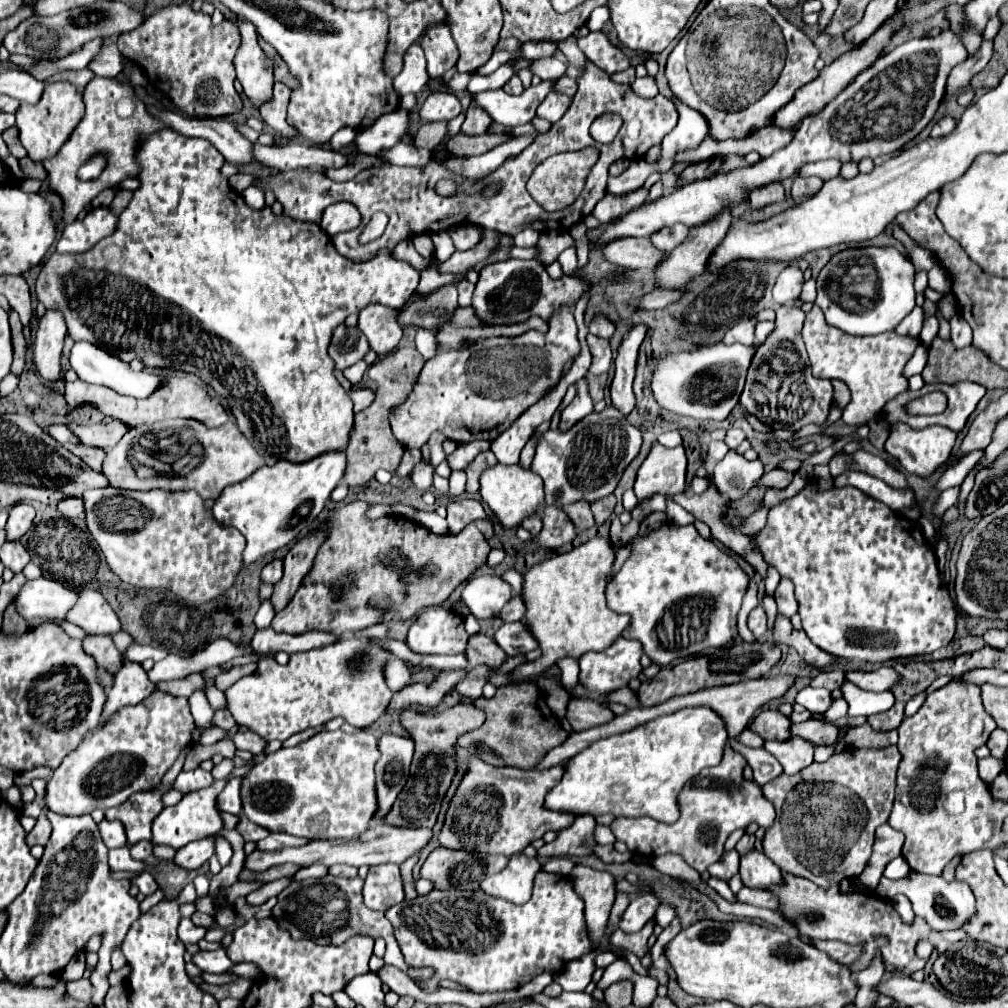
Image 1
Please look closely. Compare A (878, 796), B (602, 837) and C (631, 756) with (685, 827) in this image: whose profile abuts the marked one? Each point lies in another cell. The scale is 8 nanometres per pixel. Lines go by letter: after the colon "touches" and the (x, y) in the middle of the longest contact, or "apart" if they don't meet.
A: touches (771, 804)
B: touches (612, 833)
C: touches (676, 796)

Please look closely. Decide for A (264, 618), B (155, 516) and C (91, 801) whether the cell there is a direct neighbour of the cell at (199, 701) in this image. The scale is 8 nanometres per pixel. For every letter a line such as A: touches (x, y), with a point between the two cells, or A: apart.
A: apart
B: apart
C: touches (190, 711)

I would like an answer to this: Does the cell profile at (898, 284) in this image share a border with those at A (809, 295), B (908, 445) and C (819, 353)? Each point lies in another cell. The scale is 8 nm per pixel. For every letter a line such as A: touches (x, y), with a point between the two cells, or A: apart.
A: touches (816, 290)
B: apart
C: touches (846, 331)

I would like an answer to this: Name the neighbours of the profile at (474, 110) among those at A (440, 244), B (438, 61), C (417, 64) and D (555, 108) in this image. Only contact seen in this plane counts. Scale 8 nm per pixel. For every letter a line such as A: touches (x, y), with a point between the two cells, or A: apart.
A: apart
B: apart
C: apart
D: apart

